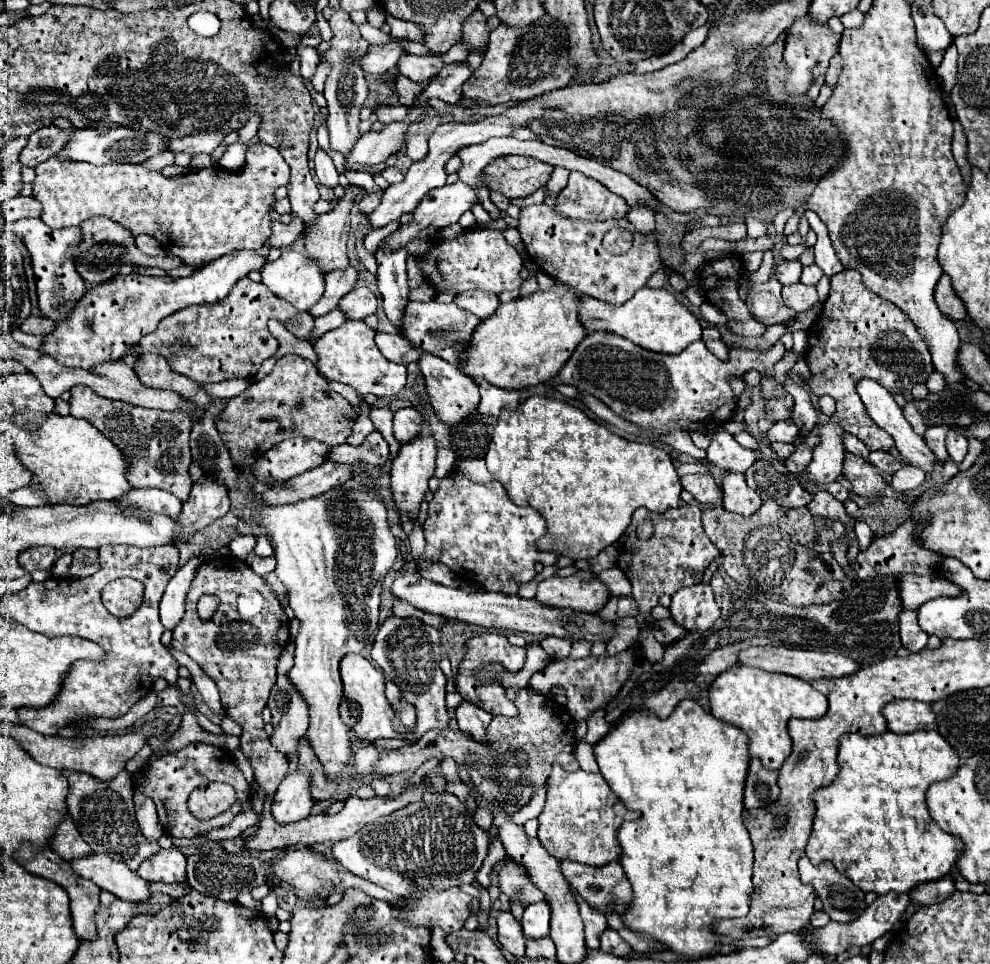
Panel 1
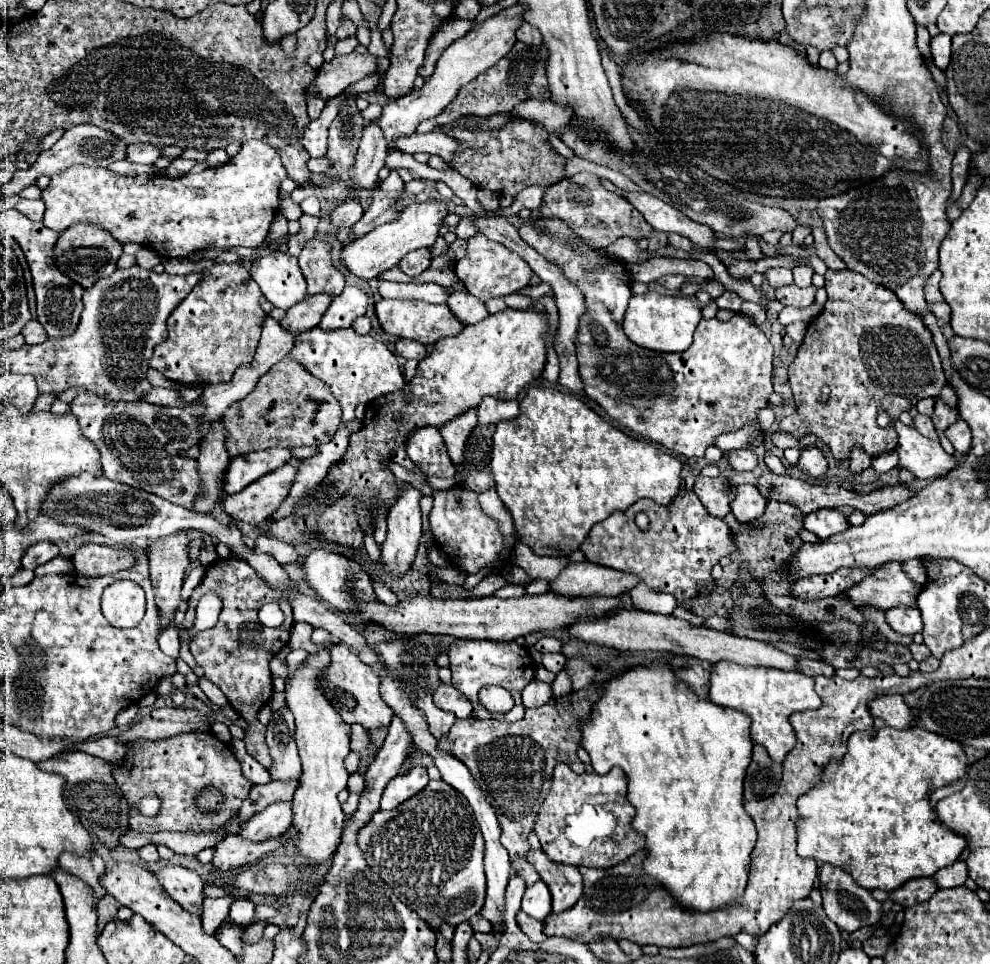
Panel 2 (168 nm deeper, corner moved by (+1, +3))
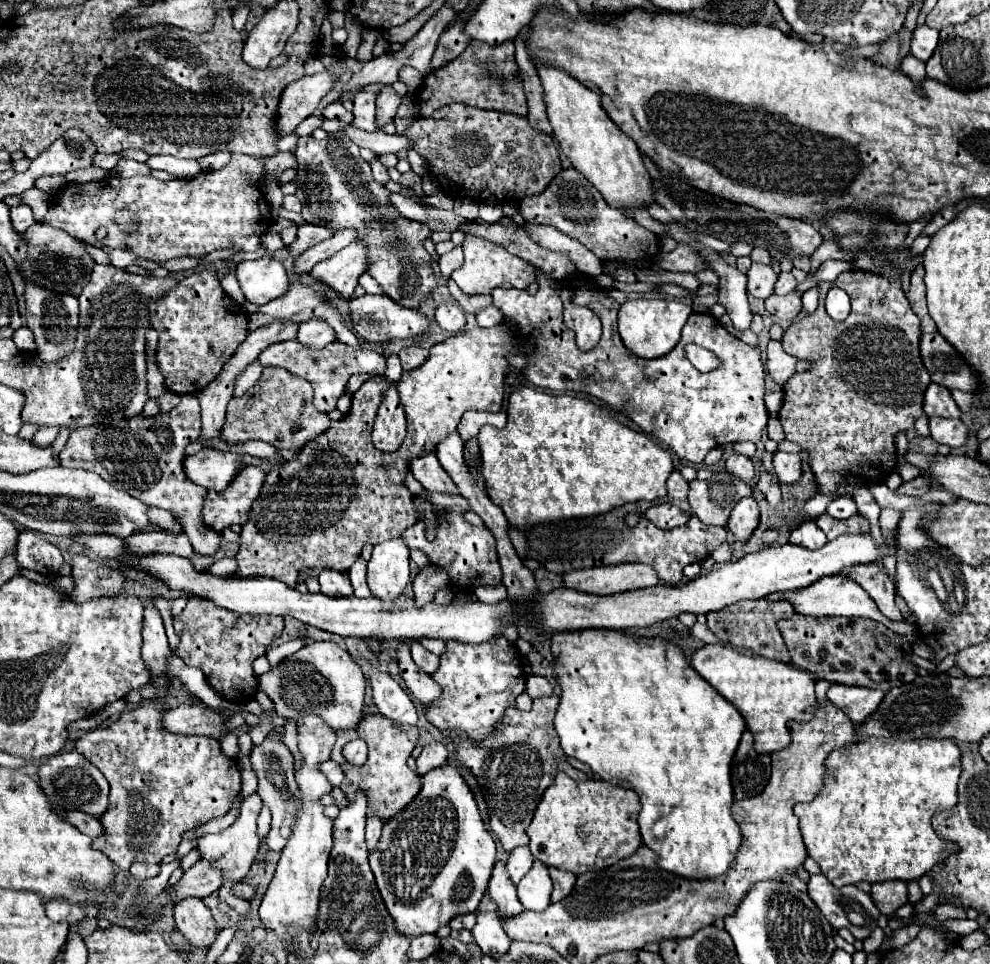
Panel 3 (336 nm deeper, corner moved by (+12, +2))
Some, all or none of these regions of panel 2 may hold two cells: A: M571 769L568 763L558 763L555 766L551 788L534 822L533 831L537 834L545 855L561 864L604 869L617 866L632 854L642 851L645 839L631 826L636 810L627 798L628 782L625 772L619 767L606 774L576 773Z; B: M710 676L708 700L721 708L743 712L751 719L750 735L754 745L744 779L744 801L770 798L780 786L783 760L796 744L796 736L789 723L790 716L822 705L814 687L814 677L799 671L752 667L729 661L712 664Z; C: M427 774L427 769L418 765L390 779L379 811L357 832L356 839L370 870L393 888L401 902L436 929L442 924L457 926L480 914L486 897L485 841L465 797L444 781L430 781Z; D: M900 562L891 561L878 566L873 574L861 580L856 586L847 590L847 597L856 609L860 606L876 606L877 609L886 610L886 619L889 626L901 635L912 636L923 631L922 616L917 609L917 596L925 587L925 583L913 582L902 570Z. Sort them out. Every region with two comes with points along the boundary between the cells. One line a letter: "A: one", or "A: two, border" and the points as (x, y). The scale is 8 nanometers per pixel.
A: one
B: two, border (754, 744), (762, 745), (774, 761), (781, 763)
C: two, border (430, 781), (418, 792), (393, 809), (380, 809)
D: two, border (916, 607), (896, 606), (890, 607), (886, 611)

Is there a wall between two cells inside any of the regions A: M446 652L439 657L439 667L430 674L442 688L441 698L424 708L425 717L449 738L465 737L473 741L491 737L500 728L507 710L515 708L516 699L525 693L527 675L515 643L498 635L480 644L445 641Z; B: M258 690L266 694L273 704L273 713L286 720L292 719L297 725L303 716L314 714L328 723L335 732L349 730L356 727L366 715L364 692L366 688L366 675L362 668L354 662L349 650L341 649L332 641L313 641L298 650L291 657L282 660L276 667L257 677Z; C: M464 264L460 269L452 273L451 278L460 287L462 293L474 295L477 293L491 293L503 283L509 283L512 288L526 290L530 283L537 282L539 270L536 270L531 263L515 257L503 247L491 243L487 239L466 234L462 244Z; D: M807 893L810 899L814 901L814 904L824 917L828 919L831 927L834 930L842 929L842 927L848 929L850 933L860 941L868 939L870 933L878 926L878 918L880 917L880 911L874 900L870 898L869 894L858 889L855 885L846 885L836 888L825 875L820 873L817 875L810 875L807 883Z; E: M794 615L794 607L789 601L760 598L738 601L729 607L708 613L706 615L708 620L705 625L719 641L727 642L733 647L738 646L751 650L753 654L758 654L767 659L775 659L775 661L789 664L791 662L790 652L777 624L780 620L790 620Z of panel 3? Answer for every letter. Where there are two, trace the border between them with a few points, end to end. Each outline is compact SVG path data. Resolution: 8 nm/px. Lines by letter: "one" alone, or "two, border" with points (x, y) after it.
A: one
B: one
C: one
D: one
E: one

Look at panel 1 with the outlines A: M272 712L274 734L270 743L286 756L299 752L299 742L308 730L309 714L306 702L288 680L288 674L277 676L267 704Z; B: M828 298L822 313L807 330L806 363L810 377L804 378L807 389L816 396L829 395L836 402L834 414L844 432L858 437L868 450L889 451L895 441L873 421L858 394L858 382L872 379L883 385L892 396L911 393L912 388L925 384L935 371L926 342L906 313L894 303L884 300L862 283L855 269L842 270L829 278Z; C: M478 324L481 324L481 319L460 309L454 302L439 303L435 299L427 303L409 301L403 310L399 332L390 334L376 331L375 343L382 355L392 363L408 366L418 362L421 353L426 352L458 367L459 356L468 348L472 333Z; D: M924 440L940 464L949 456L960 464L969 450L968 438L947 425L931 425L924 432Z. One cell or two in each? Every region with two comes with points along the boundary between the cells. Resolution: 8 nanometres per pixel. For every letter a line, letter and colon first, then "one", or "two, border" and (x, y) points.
A: one
B: one
C: two, border (398, 332), (411, 342), (422, 352)
D: two, border (951, 428), (946, 433), (944, 440), (948, 456)

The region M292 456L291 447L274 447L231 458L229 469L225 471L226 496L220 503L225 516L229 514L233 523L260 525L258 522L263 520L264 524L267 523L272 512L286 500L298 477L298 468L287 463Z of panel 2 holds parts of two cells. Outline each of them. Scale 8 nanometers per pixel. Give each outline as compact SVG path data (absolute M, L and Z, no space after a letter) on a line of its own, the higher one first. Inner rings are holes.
M274 447L231 458L229 469L225 471L225 494L237 494L258 478L281 469L292 456L291 447Z
M288 463L281 466L281 469L258 478L237 494L224 496L220 506L225 516L229 514L233 523L260 525L258 522L263 520L264 524L267 523L272 512L288 497L298 472L298 468Z

